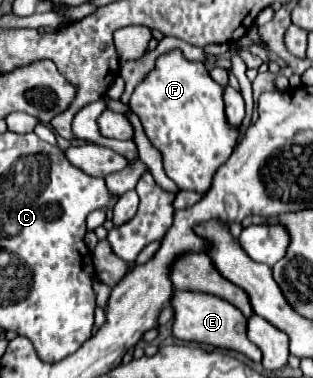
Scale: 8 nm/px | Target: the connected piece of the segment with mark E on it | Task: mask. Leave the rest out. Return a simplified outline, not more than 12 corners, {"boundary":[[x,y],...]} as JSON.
{"boundary":[[202,292],[172,298],[174,336],[262,360],[246,318]]}

